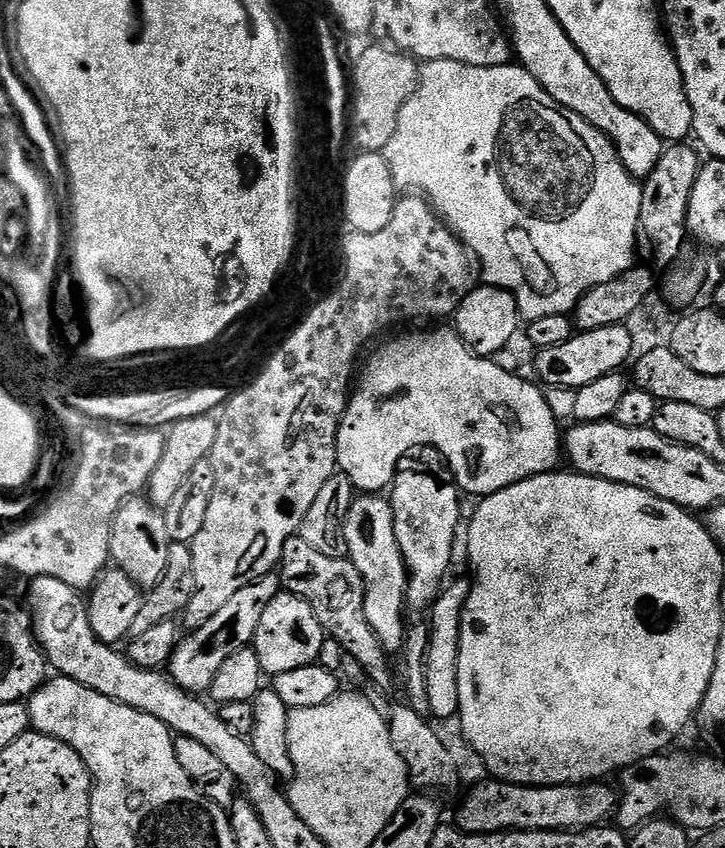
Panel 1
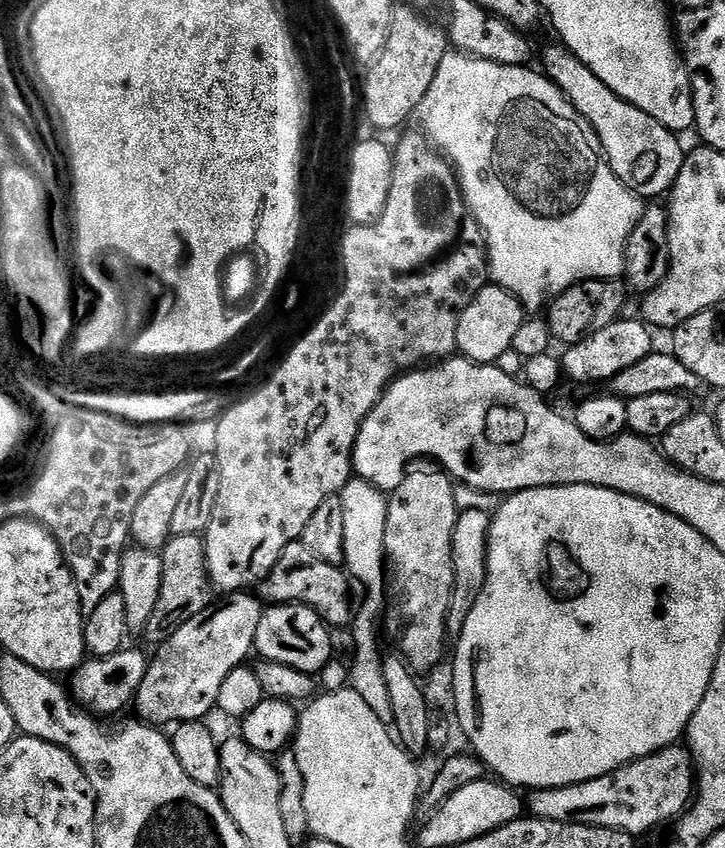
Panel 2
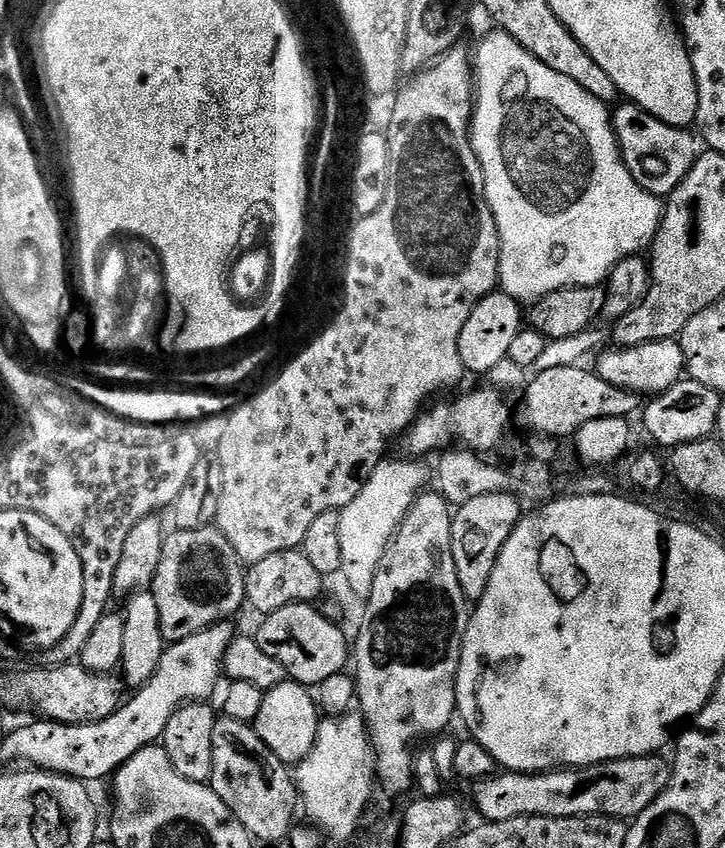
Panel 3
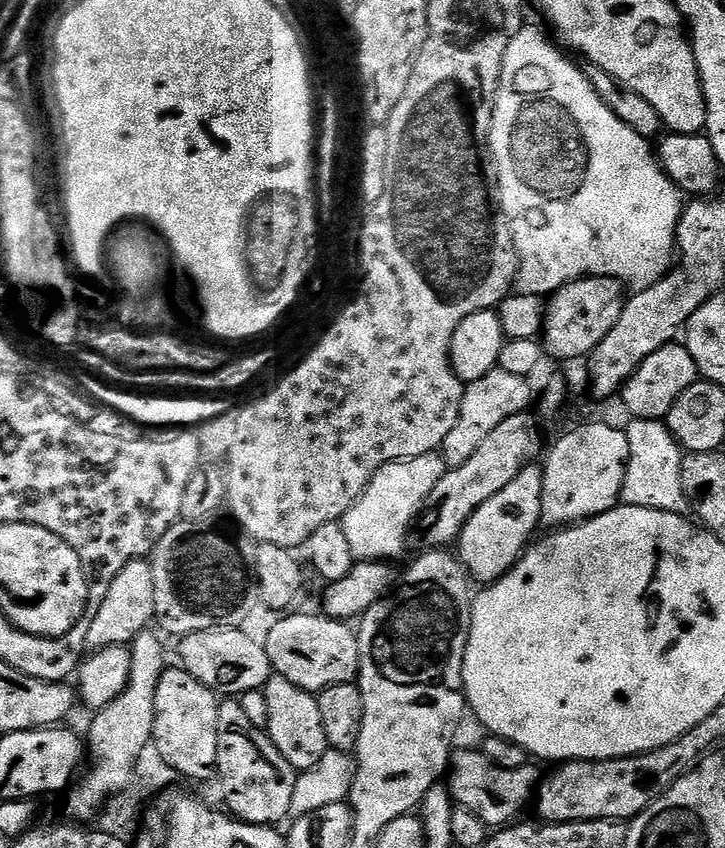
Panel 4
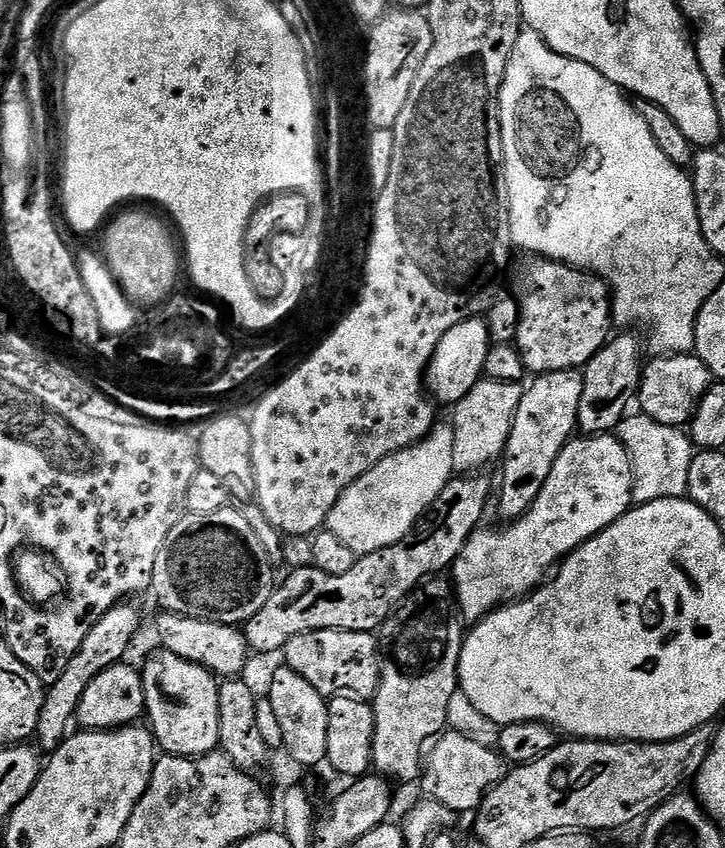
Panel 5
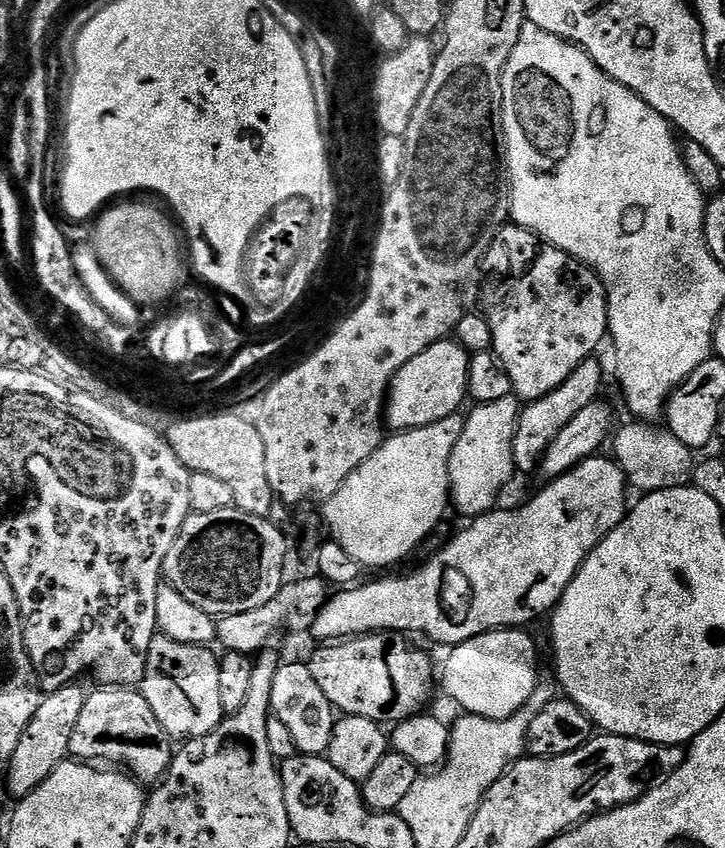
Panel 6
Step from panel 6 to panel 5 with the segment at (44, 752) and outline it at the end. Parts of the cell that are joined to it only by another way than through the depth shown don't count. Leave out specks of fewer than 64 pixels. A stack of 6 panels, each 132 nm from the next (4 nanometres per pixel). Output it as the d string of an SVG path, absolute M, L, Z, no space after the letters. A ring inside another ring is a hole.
M135 603L115 604L110 611L104 614L92 627L90 634L86 634L86 642L82 642L82 646L78 646L78 650L74 654L74 658L70 658L66 670L62 670L62 678L58 678L58 682L47 685L42 714L38 714L38 726L35 734L35 739L40 740L39 747L45 753L55 752L56 747L63 740L68 739L76 718L78 702L82 698L82 694L86 694L86 686L90 686L90 682L94 678L98 678L98 674L102 674L102 670L121 663L127 657L124 655L127 654L132 639L140 632L140 612L132 604Z

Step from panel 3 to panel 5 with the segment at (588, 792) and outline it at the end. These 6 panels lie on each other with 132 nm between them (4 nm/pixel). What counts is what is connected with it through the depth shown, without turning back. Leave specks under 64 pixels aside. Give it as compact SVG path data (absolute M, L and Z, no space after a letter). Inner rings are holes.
M445 731L427 753L426 763L422 768L423 795L453 814L472 814L487 798L488 791L498 782L502 782L506 774L506 761L495 747L487 748L460 732L452 731Z

